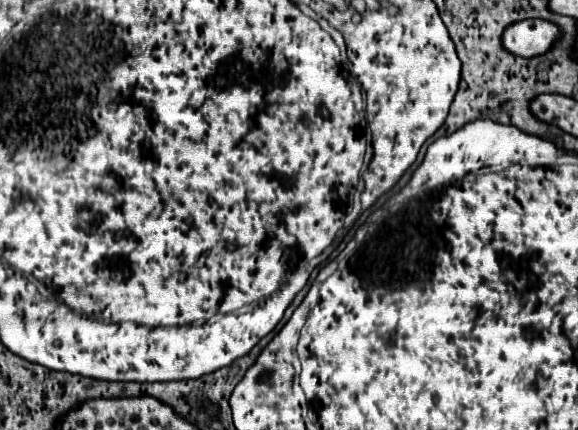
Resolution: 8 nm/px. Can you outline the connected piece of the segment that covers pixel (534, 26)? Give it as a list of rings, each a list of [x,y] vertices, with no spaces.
[[[522,20],[504,30],[504,48],[516,56],[540,56],[546,54],[558,40],[560,28],[546,20]]]

